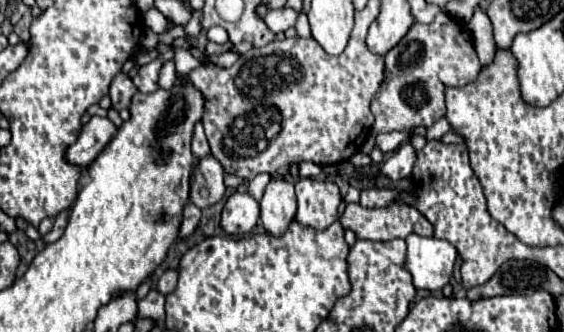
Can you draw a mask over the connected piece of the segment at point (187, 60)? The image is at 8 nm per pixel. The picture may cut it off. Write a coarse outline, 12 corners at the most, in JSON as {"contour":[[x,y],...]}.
{"contour":[[176,49],[178,75],[186,75],[200,65],[192,53]]}

